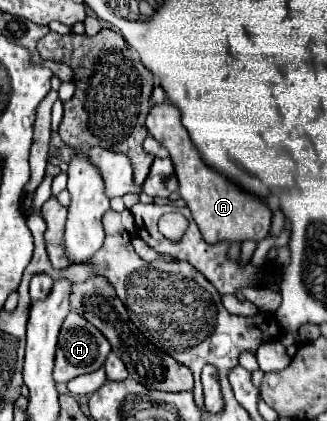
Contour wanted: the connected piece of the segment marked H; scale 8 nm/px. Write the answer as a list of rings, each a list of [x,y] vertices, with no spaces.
[[[69,311],[69,315],[63,321],[61,333],[59,333],[59,349],[56,349],[53,377],[59,383],[69,383],[77,375],[85,375],[85,373],[91,373],[103,367],[109,353],[111,353],[111,345],[99,333],[99,329],[95,329],[83,315]]]

